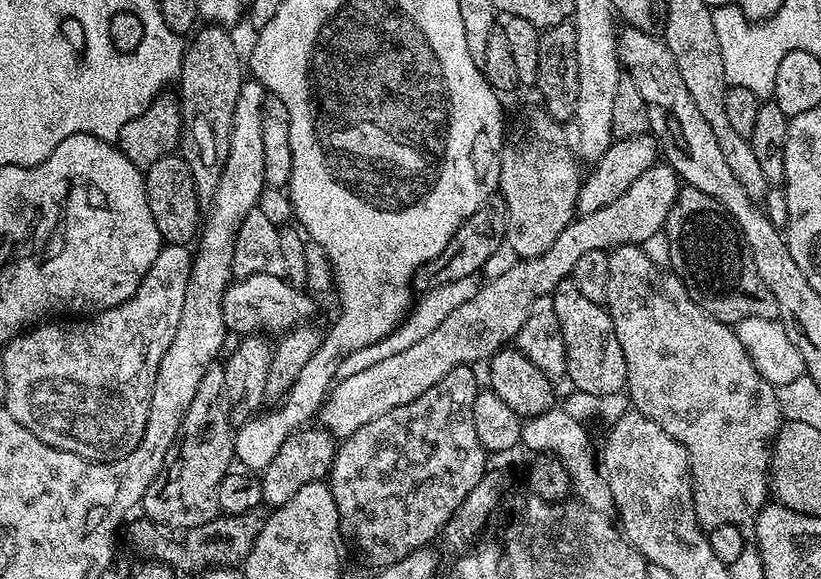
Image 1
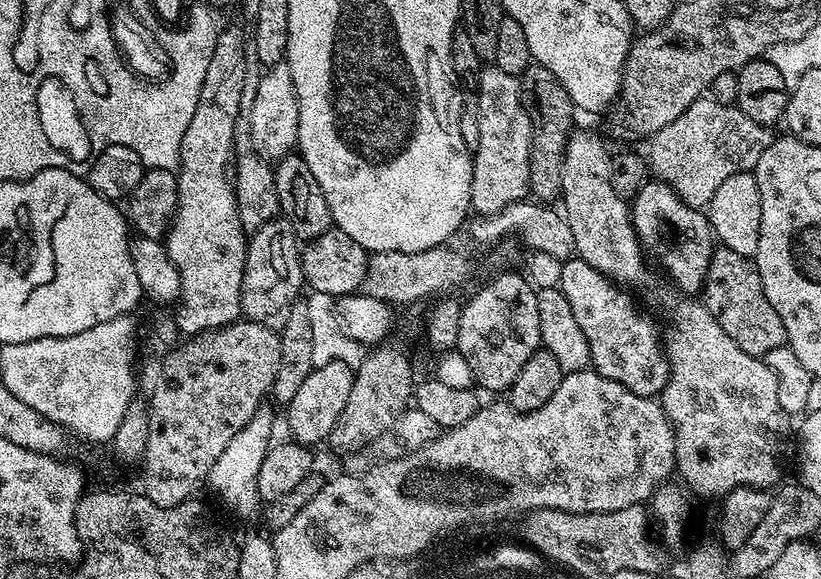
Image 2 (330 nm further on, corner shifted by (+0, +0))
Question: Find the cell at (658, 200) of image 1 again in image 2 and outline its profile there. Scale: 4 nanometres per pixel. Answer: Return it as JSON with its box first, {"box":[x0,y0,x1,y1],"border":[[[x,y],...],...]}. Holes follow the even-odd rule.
{"box":[646,98,774,209],"border":[[[711,98],[693,102],[670,126],[662,126],[650,140],[652,149],[646,152],[651,171],[671,186],[689,208],[703,209],[711,202],[715,190],[726,178],[739,172],[751,172],[758,158],[774,139],[767,124],[746,118],[735,104],[720,104]]]}

